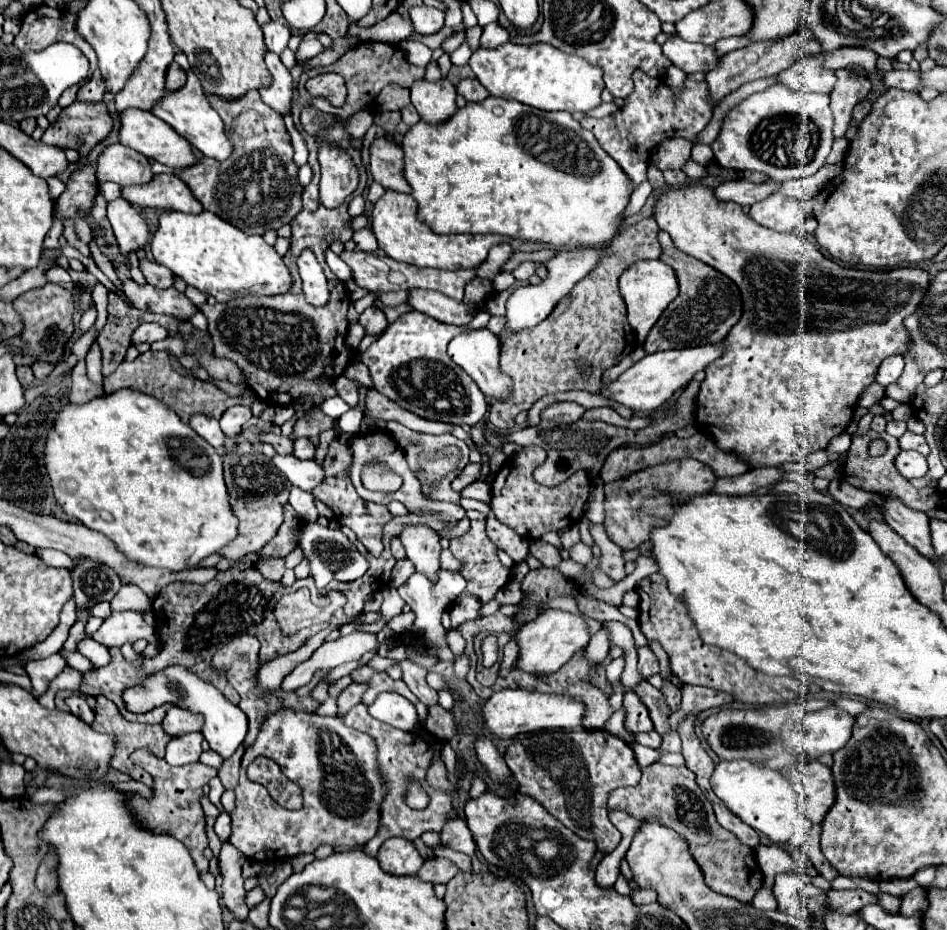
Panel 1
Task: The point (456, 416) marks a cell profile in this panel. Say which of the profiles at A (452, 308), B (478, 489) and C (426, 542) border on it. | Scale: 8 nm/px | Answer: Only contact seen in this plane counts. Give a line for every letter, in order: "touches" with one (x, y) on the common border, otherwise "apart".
A: touches (433, 318)
B: apart
C: apart

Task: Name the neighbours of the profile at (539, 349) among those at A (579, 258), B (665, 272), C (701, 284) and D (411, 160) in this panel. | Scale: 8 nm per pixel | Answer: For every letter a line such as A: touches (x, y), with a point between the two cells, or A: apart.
A: touches (560, 299)
B: touches (624, 299)
C: touches (659, 243)
D: touches (611, 240)

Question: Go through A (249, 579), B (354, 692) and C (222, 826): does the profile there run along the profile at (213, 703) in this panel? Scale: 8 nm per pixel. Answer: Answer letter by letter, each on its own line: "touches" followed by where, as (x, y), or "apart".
A: touches (197, 675)
B: apart
C: apart

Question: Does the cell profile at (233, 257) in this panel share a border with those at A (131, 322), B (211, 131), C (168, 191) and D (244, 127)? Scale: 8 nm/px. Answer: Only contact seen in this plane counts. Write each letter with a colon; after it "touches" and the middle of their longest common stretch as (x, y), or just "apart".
A: apart
B: apart
C: touches (182, 211)
D: touches (231, 224)

